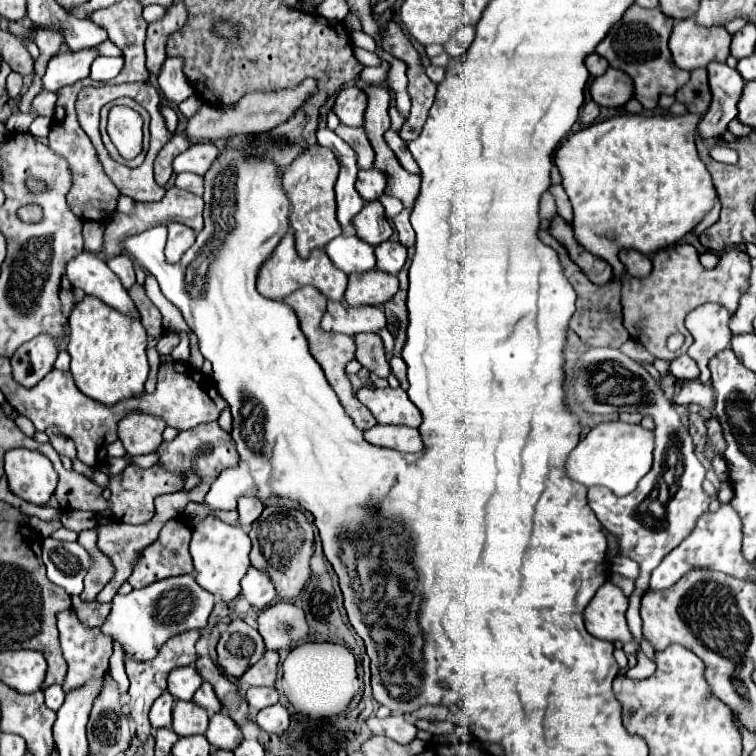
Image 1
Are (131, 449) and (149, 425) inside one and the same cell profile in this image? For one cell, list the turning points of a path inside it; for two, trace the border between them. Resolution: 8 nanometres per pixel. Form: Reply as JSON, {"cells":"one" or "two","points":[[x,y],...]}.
{"cells":"one","points":[[142,440]]}

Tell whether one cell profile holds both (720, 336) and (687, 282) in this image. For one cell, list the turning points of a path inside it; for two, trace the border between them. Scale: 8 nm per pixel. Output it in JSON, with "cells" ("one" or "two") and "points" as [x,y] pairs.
{"cells":"two","points":[[687,354],[687,350],[693,343],[693,337],[686,329],[685,318],[696,307],[714,302],[727,307],[733,312]]}

